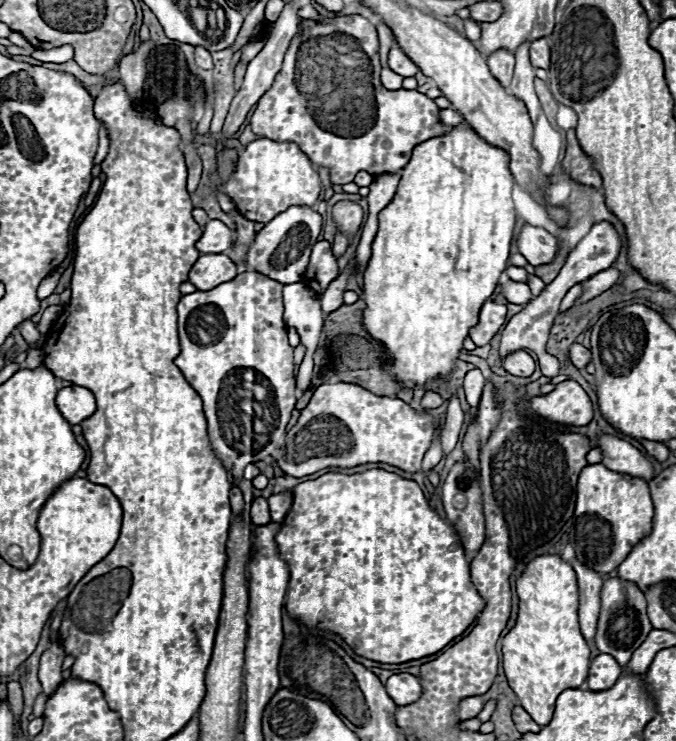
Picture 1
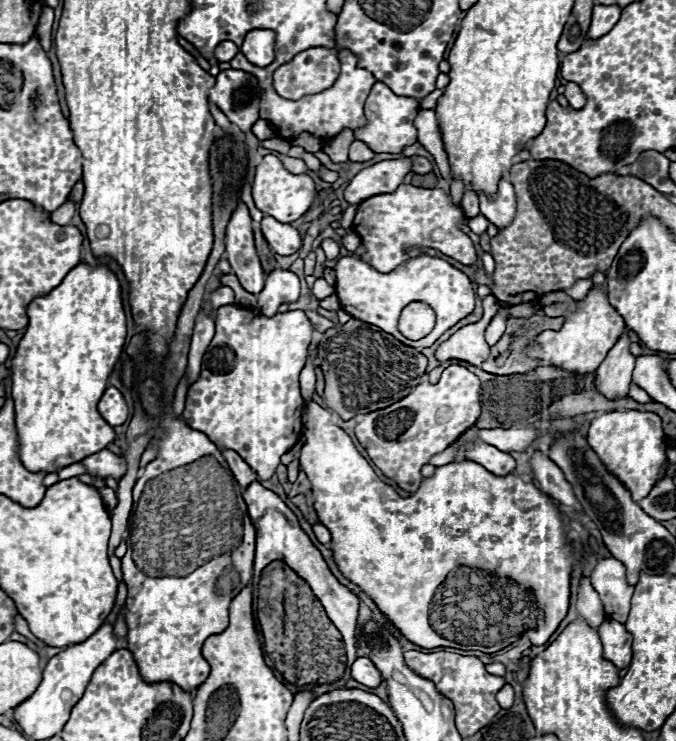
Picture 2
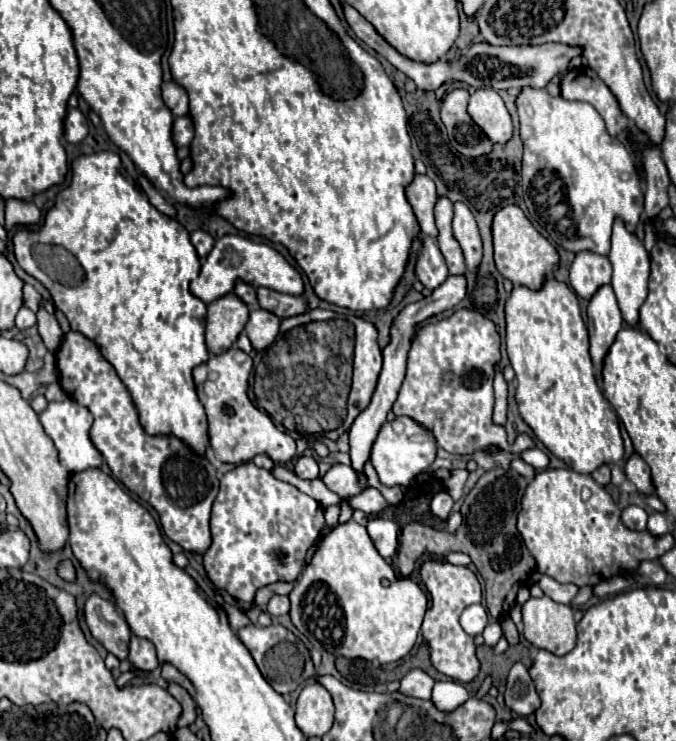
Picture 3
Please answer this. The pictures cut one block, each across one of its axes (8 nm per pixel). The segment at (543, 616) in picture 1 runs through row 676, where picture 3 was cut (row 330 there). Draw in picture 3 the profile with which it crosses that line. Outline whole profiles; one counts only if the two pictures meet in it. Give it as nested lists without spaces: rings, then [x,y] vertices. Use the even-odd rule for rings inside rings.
[[[548,278],[542,290],[536,292],[526,286],[514,286],[506,306],[506,346],[516,372],[516,402],[520,416],[556,458],[580,474],[592,474],[596,468],[616,464],[624,458],[624,440],[618,416],[596,382],[588,354],[588,330],[580,316],[578,298],[570,286],[554,278]]]

